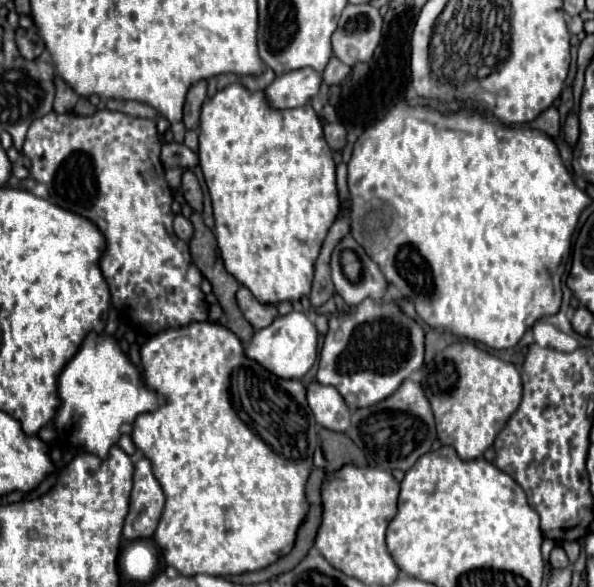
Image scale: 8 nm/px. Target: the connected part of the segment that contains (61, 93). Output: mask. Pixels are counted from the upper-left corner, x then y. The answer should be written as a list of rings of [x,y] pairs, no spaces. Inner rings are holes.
[[[55,76],[53,82],[55,82],[55,106],[53,106],[53,110],[55,112],[71,112],[73,106],[77,104],[79,96],[75,92],[71,92],[69,86],[59,76]]]

